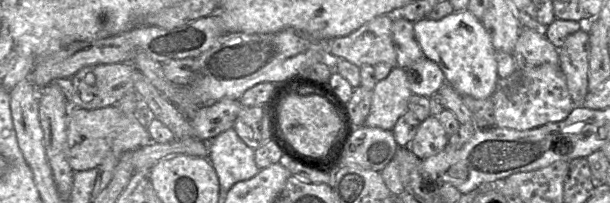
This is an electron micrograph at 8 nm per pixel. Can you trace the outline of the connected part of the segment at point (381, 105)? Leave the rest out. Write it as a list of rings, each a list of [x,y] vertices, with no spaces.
[[[395,66],[385,79],[376,83],[364,125],[392,131],[398,119],[408,111],[412,94],[405,69]]]

